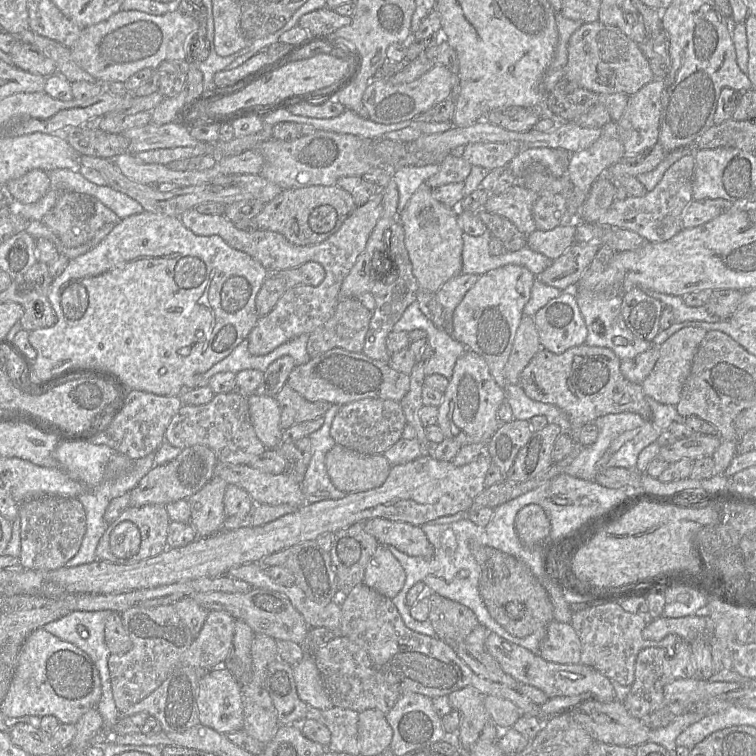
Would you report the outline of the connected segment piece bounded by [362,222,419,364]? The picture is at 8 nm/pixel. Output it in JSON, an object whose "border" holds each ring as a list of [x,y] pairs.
{"border":[[[399,222],[393,223],[391,228],[385,231],[384,243],[386,245],[384,256],[379,256],[371,277],[370,294],[375,300],[375,309],[371,313],[362,353],[370,359],[389,364],[391,354],[386,348],[386,338],[406,308],[416,301],[419,286],[405,247],[404,229]]]}

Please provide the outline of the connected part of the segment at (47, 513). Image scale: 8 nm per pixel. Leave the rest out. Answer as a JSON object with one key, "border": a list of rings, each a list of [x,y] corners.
{"border":[[[43,495],[19,504],[20,565],[30,570],[56,570],[79,551],[86,532],[86,515],[78,498]]]}

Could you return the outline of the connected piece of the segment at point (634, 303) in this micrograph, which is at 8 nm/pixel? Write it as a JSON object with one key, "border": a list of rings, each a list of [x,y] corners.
{"border":[[[638,287],[626,289],[622,297],[621,315],[634,336],[652,343],[660,331],[664,305]]]}

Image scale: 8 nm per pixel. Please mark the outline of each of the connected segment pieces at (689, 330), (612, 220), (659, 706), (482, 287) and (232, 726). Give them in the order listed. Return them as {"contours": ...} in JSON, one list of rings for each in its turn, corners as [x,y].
{"contours":[[[[684,327],[670,336],[659,348],[659,357],[649,375],[641,383],[646,396],[659,403],[676,406],[680,400],[683,384],[690,372],[696,351],[707,334],[698,327]]],[[[694,154],[682,157],[670,166],[656,187],[642,197],[614,201],[599,217],[596,224],[633,231],[648,242],[665,242],[683,229],[682,216],[693,200]]],[[[682,640],[675,652],[673,646],[666,648],[647,647],[641,650],[635,662],[635,681],[630,691],[622,702],[628,713],[640,720],[651,730],[666,727],[674,720],[676,715],[672,713],[664,699],[664,687],[676,679],[696,678],[697,669],[694,665],[690,645]]],[[[505,265],[479,276],[474,286],[452,312],[451,336],[478,356],[482,357],[495,382],[503,389],[509,384],[504,367],[510,355],[523,308],[530,299],[535,275],[519,265]]],[[[224,665],[200,678],[196,701],[203,726],[225,735],[243,729],[240,685]]]]}

